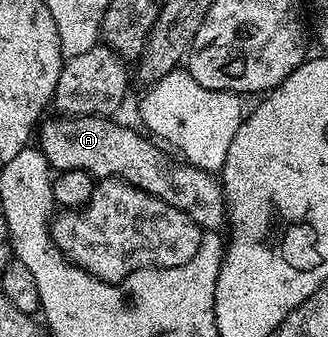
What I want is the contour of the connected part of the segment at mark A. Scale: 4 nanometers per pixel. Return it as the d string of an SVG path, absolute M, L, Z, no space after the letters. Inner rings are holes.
M62 115L56 119L46 119L39 128L39 149L53 170L58 173L87 171L97 180L126 180L131 186L175 206L175 210L183 210L183 214L192 218L202 230L209 231L210 228L213 231L210 233L217 234L220 228L222 231L226 227L225 189L214 173L204 172L188 162L172 164L148 135L140 136L135 129L116 124L116 119L107 116Z

